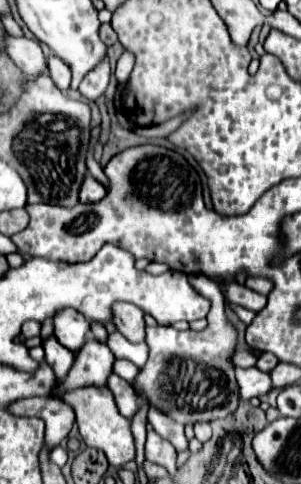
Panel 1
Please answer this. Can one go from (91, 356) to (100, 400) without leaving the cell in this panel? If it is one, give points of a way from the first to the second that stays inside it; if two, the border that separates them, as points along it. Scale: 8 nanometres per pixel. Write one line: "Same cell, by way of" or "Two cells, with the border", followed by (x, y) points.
Two cells, with the border (61, 396), (61, 394), (66, 394), (75, 391), (79, 388), (94, 386), (98, 389), (103, 389), (107, 386)

